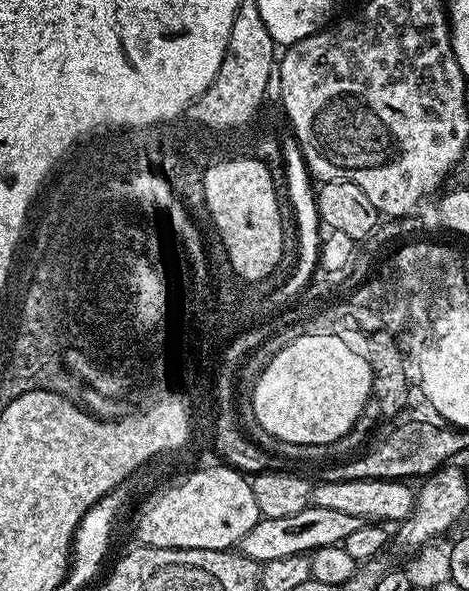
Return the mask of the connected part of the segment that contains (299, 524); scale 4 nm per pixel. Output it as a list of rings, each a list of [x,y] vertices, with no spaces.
[[[308,505],[305,511],[297,511],[297,515],[285,515],[285,519],[269,519],[263,517],[237,544],[238,552],[243,556],[260,563],[286,556],[299,554],[310,555],[316,549],[340,544],[353,531],[357,531],[364,523],[357,515],[345,515],[342,511],[329,511],[326,507]]]

